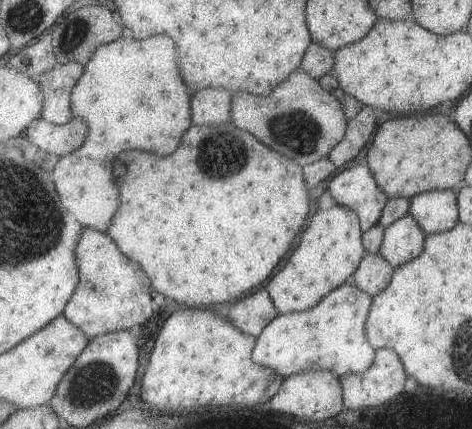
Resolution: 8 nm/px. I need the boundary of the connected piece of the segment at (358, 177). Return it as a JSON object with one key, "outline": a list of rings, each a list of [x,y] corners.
{"outline":[[[365,163],[345,169],[331,179],[326,191],[338,206],[354,211],[364,233],[375,226],[389,199],[375,183],[370,167]]]}

